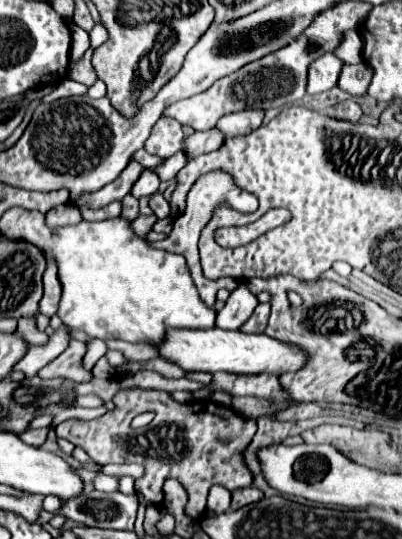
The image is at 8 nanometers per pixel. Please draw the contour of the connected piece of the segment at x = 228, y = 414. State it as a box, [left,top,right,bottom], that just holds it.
[56,389,256,521]

